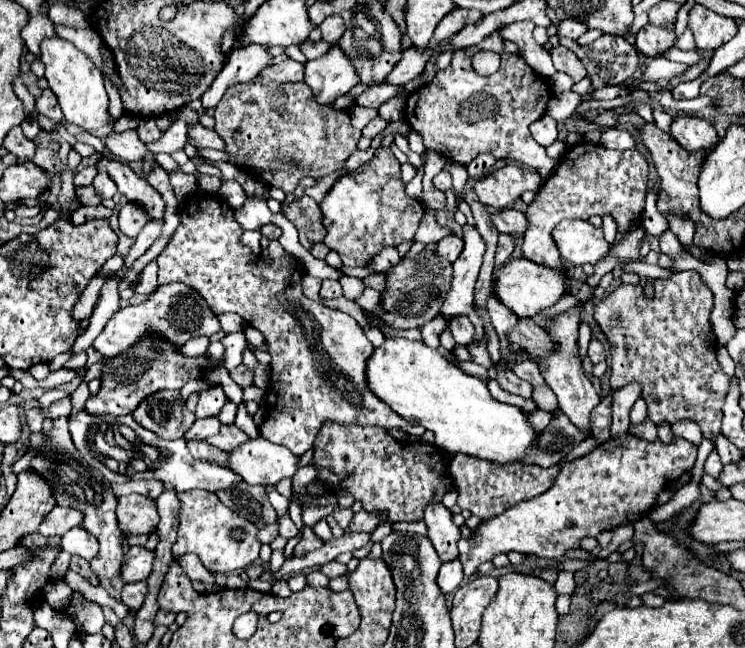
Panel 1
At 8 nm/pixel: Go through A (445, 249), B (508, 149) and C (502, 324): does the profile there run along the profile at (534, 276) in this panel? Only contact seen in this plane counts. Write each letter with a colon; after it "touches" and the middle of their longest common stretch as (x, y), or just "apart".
A: apart
B: apart
C: touches (505, 306)

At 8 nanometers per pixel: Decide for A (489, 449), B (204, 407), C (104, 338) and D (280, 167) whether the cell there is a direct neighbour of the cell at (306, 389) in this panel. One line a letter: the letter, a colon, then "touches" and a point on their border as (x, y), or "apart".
A: touches (385, 402)
B: apart
C: touches (194, 291)
D: apart

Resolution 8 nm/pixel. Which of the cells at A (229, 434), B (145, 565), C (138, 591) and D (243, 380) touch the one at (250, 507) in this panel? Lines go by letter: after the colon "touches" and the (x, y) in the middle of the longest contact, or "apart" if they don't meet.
A: apart
B: apart
C: apart
D: apart

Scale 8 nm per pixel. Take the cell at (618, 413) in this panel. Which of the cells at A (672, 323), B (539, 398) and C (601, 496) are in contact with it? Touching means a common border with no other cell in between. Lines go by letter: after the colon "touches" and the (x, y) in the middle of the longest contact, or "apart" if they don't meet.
A: touches (612, 402)
B: apart
C: touches (619, 435)

